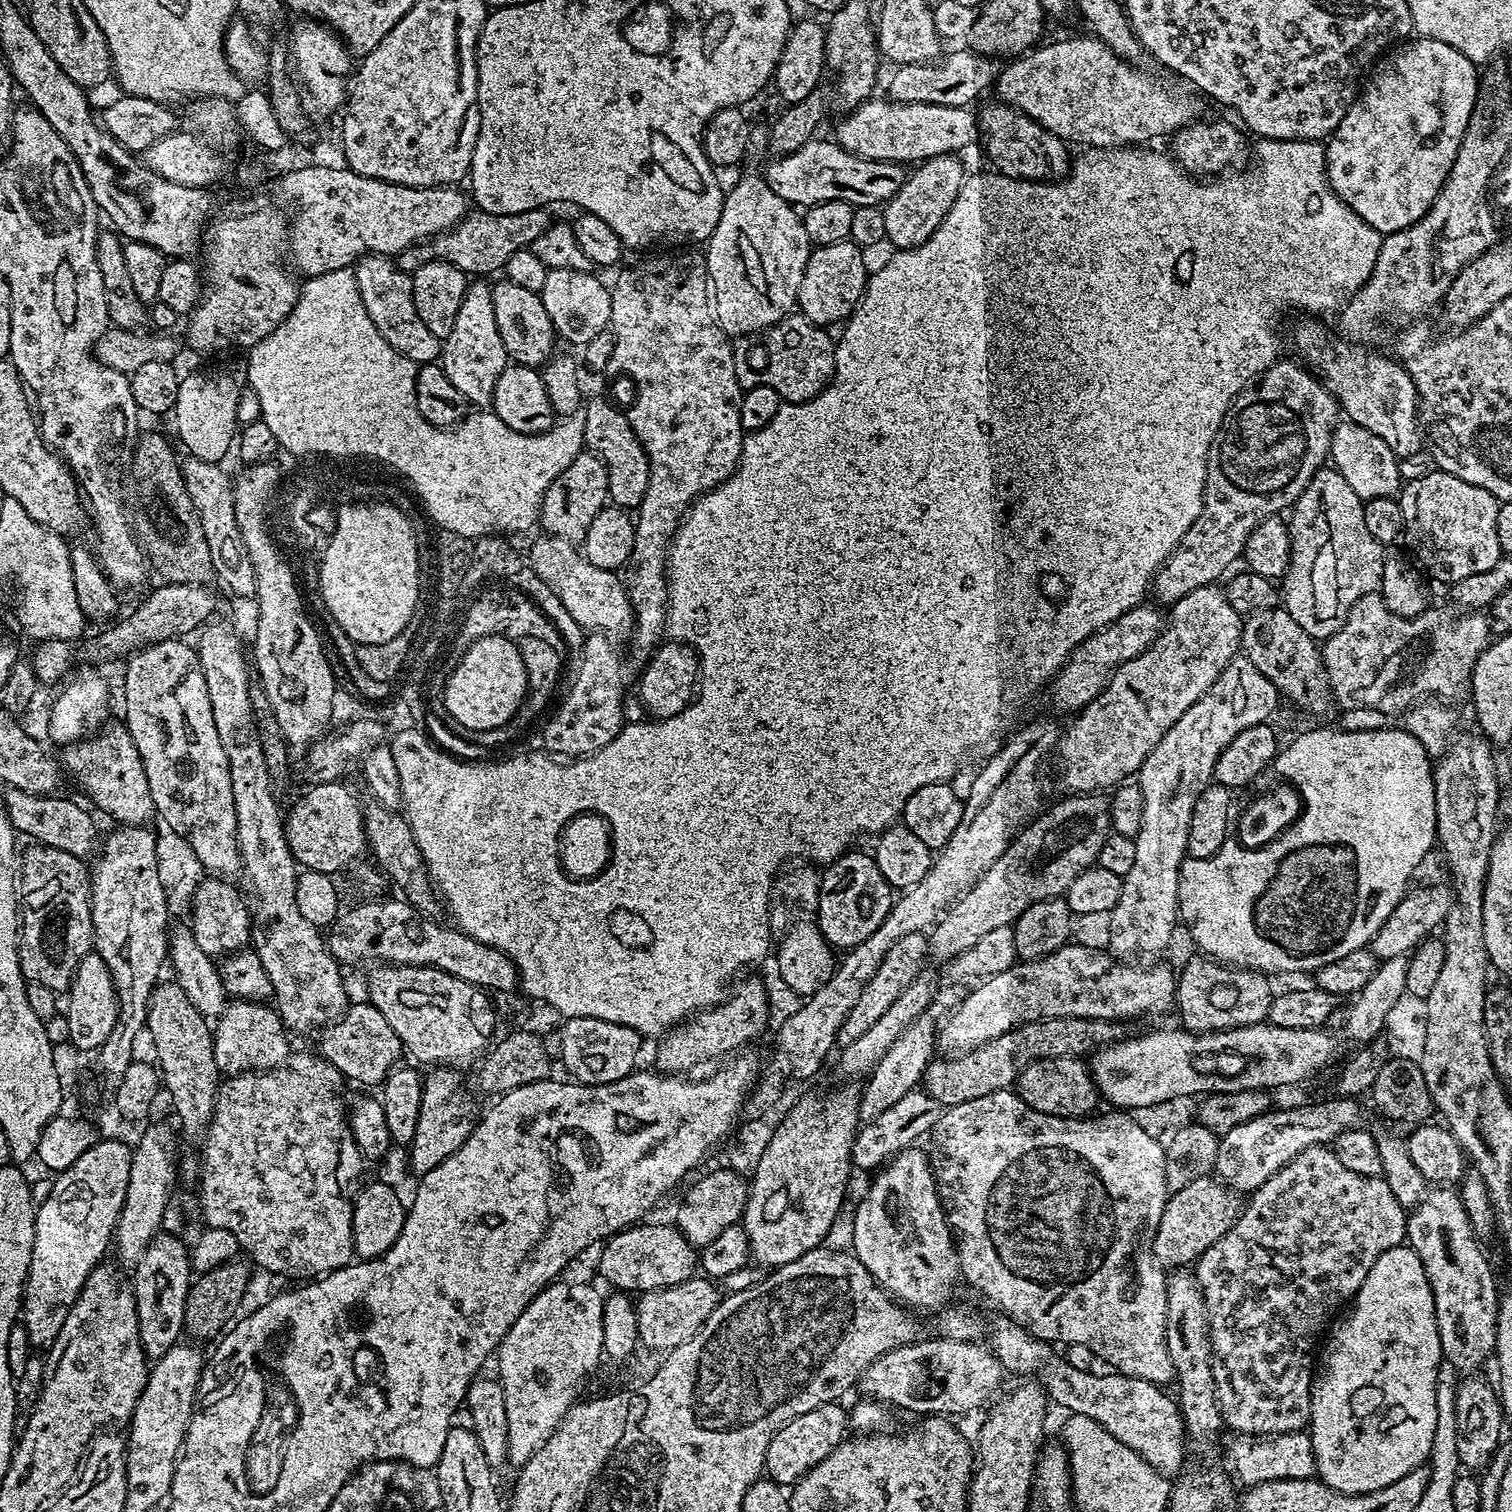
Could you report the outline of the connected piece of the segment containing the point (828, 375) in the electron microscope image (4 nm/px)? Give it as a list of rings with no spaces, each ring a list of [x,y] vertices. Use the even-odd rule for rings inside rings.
[[[789,314],[787,316],[784,316],[779,320],[778,323],[775,324],[775,326],[767,329],[767,331],[763,333],[762,339],[764,339],[764,365],[762,365],[761,368],[759,368],[760,352],[758,349],[752,348],[752,342],[754,342],[753,337],[739,337],[739,339],[737,339],[735,343],[733,343],[732,353],[734,354],[734,374],[738,378],[741,389],[753,388],[754,386],[758,386],[759,384],[765,384],[766,386],[770,386],[774,390],[778,390],[781,401],[787,402],[789,404],[801,404],[802,402],[806,402],[807,400],[813,400],[815,396],[819,396],[823,388],[825,388],[825,386],[832,380],[832,375],[836,373],[836,340],[834,339],[834,336],[831,336],[831,334],[828,332],[831,331],[829,331],[827,327],[815,324],[814,322],[810,322],[802,314]]]

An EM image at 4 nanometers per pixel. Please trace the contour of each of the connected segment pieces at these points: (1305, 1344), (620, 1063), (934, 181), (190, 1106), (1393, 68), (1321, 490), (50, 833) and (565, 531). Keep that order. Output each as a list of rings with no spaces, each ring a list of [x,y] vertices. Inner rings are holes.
[[[1321,1146],[1319,1148],[1307,1148],[1302,1150],[1302,1154],[1298,1154],[1290,1162],[1286,1162],[1286,1166],[1282,1166],[1282,1170],[1278,1170],[1275,1176],[1266,1178],[1266,1182],[1262,1182],[1262,1186],[1256,1189],[1247,1197],[1246,1203],[1243,1205],[1239,1218],[1234,1222],[1234,1226],[1230,1230],[1226,1230],[1226,1234],[1222,1234],[1222,1238],[1218,1238],[1218,1242],[1214,1242],[1214,1246],[1210,1246],[1210,1250],[1206,1250],[1200,1255],[1199,1260],[1194,1265],[1194,1275],[1198,1286],[1204,1295],[1204,1301],[1208,1307],[1210,1317],[1210,1327],[1212,1329],[1212,1369],[1214,1370],[1214,1386],[1216,1387],[1216,1397],[1220,1403],[1220,1414],[1224,1417],[1224,1422],[1233,1433],[1241,1436],[1282,1436],[1287,1432],[1303,1432],[1309,1427],[1312,1418],[1312,1382],[1314,1379],[1314,1353],[1318,1348],[1318,1341],[1325,1335],[1326,1329],[1329,1327],[1330,1321],[1337,1315],[1336,1307],[1347,1305],[1355,1296],[1356,1292],[1362,1286],[1362,1282],[1366,1282],[1366,1274],[1370,1274],[1370,1266],[1374,1266],[1374,1262],[1378,1262],[1378,1258],[1382,1254],[1386,1254],[1386,1250],[1401,1247],[1405,1243],[1408,1234],[1408,1217],[1406,1209],[1398,1202],[1398,1198],[1394,1198],[1390,1186],[1386,1186],[1383,1176],[1363,1176],[1362,1174],[1354,1174],[1354,1170],[1342,1166],[1342,1162],[1338,1162],[1338,1158],[1332,1152],[1331,1147]]]
[[[574,1016],[560,1028],[560,1060],[573,1081],[581,1084],[609,1084],[626,1078],[637,1067],[642,1037],[630,1026],[602,1022],[598,1018]]]
[[[953,154],[921,160],[905,175],[898,194],[883,205],[886,240],[889,245],[893,244],[893,249],[922,246],[922,242],[926,242],[930,234],[938,230],[942,218],[950,214],[950,206],[954,206],[954,198],[958,198],[958,190],[966,179],[964,164],[960,159],[959,155]]]
[[[175,982],[157,983],[148,1003],[147,1035],[152,1035],[156,1047],[155,1063],[162,1081],[163,1091],[172,1099],[172,1108],[180,1119],[180,1128],[188,1140],[199,1141],[208,1131],[212,1111],[216,1108],[216,1091],[220,1089],[222,1075],[214,1060],[213,1029],[209,1021],[186,998],[186,990]]]
[[[1420,36],[1419,38],[1409,39],[1407,43],[1400,47],[1389,51],[1371,69],[1370,75],[1363,81],[1360,91],[1356,94],[1356,101],[1348,107],[1342,122],[1338,122],[1338,126],[1326,140],[1328,185],[1336,191],[1338,198],[1342,198],[1342,202],[1346,202],[1346,206],[1350,206],[1352,214],[1360,217],[1363,223],[1374,226],[1377,234],[1387,234],[1402,230],[1406,226],[1418,222],[1428,213],[1434,198],[1438,198],[1438,190],[1442,190],[1442,186],[1450,174],[1450,166],[1454,166],[1454,158],[1458,154],[1460,143],[1468,129],[1468,123],[1472,117],[1472,111],[1476,105],[1476,97],[1478,95],[1477,65],[1473,64],[1470,58],[1466,58],[1466,54],[1454,50],[1454,46],[1446,46],[1446,42],[1438,42],[1429,36]]]
[[[1325,466],[1314,474],[1314,478],[1302,490],[1287,517],[1288,533],[1292,543],[1292,553],[1288,563],[1288,572],[1282,581],[1282,604],[1288,609],[1290,618],[1306,630],[1312,639],[1323,642],[1332,636],[1346,621],[1348,612],[1366,594],[1377,591],[1383,572],[1385,549],[1366,530],[1364,501],[1354,494],[1346,478],[1335,467]]]
[[[5,787],[2,807],[10,818],[12,827],[17,833],[33,836],[31,839],[48,848],[62,850],[66,854],[74,854],[81,858],[95,853],[98,848],[98,833],[91,822],[91,814],[87,807],[75,804],[72,800],[63,800],[60,794],[51,796],[35,796],[26,790]]]
[[[587,450],[577,451],[576,457],[550,482],[540,503],[538,524],[549,536],[560,536],[573,542],[583,541],[594,514],[598,514],[609,503],[608,475],[602,458]]]

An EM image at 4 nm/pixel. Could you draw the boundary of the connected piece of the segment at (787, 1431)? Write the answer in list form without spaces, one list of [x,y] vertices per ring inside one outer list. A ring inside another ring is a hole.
[[[840,1402],[823,1404],[810,1410],[810,1414],[798,1414],[798,1418],[786,1422],[786,1426],[782,1426],[782,1430],[778,1430],[774,1438],[770,1438],[764,1463],[767,1479],[781,1486],[794,1485],[807,1472],[814,1470],[814,1466],[822,1462],[822,1458],[829,1456],[846,1439],[847,1432],[844,1431],[849,1431],[850,1428],[849,1413],[846,1408],[844,1412],[842,1405]]]

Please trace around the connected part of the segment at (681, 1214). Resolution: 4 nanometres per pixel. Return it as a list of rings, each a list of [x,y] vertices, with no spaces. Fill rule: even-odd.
[[[728,1166],[716,1168],[696,1180],[688,1188],[688,1193],[680,1200],[676,1208],[675,1227],[695,1248],[703,1248],[718,1238],[726,1226],[734,1226],[744,1219],[744,1207],[747,1206],[749,1185],[745,1177],[733,1172]]]

